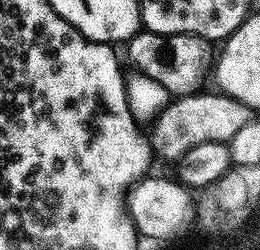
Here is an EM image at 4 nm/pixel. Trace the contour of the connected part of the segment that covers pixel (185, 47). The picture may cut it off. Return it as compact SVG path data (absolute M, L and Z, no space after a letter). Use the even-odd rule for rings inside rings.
M139 31L130 38L130 59L134 69L139 74L146 75L149 79L158 80L166 88L171 98L188 97L191 93L199 92L206 81L206 76L211 76L212 62L216 53L211 42L198 36L197 33L151 33Z

